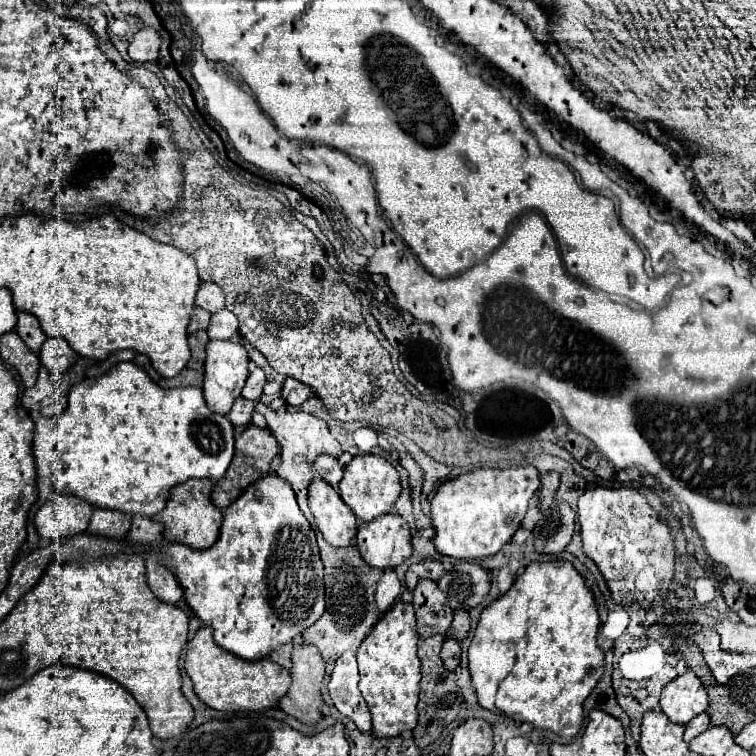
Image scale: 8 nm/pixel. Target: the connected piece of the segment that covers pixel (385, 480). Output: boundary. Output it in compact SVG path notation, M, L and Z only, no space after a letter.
M374 454L356 456L344 468L344 478L340 480L340 498L364 522L376 520L378 516L384 516L388 512L392 512L394 504L396 504L396 500L400 496L400 490L402 490L400 488L400 476L398 476L396 468L386 458L374 456Z

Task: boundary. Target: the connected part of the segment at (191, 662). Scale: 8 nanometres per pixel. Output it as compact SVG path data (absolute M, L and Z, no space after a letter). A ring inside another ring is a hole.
M202 626L198 634L186 646L186 672L194 682L194 692L198 698L214 708L224 712L264 712L278 704L290 688L290 672L270 658L258 662L246 662L226 650L222 650L214 638L212 630Z

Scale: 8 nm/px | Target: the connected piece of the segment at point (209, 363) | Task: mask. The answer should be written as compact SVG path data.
M210 340L206 348L206 364L204 364L204 400L208 408L216 414L228 414L234 400L240 396L244 382L248 378L248 352L242 344L232 340Z

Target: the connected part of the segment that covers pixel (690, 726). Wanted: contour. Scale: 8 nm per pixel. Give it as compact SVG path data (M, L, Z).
M698 714L698 716L694 716L694 718L686 724L684 740L686 740L686 742L690 742L690 740L692 740L692 738L696 738L698 734L702 734L708 726L710 726L710 718L708 718L708 714Z

